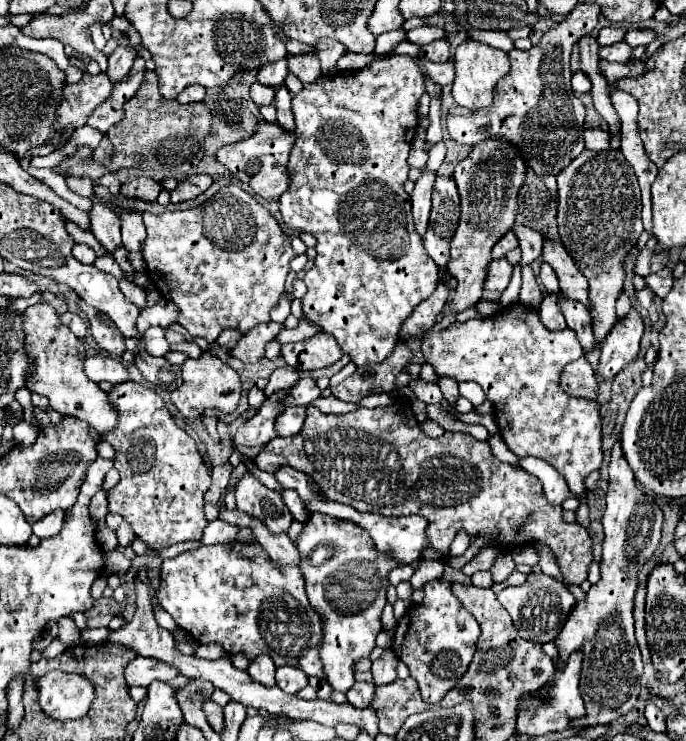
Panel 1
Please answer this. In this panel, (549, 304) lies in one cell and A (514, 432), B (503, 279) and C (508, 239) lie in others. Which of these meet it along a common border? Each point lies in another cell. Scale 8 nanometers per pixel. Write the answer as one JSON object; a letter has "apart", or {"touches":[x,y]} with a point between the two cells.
{"A":{"touches":[545,326]},"B":"apart","C":"apart"}

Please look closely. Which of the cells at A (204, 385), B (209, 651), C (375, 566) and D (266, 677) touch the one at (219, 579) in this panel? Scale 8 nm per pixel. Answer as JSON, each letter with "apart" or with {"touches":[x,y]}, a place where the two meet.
{"A":"apart","B":{"touches":[217,643]},"C":{"touches":[320,618]},"D":{"touches":[267,655]}}

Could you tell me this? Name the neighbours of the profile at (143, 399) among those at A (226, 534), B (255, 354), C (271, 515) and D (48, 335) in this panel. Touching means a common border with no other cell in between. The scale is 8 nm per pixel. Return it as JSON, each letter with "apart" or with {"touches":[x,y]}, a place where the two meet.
{"A":{"touches":[203,531]},"B":"apart","C":"apart","D":{"touches":[116,412]}}

